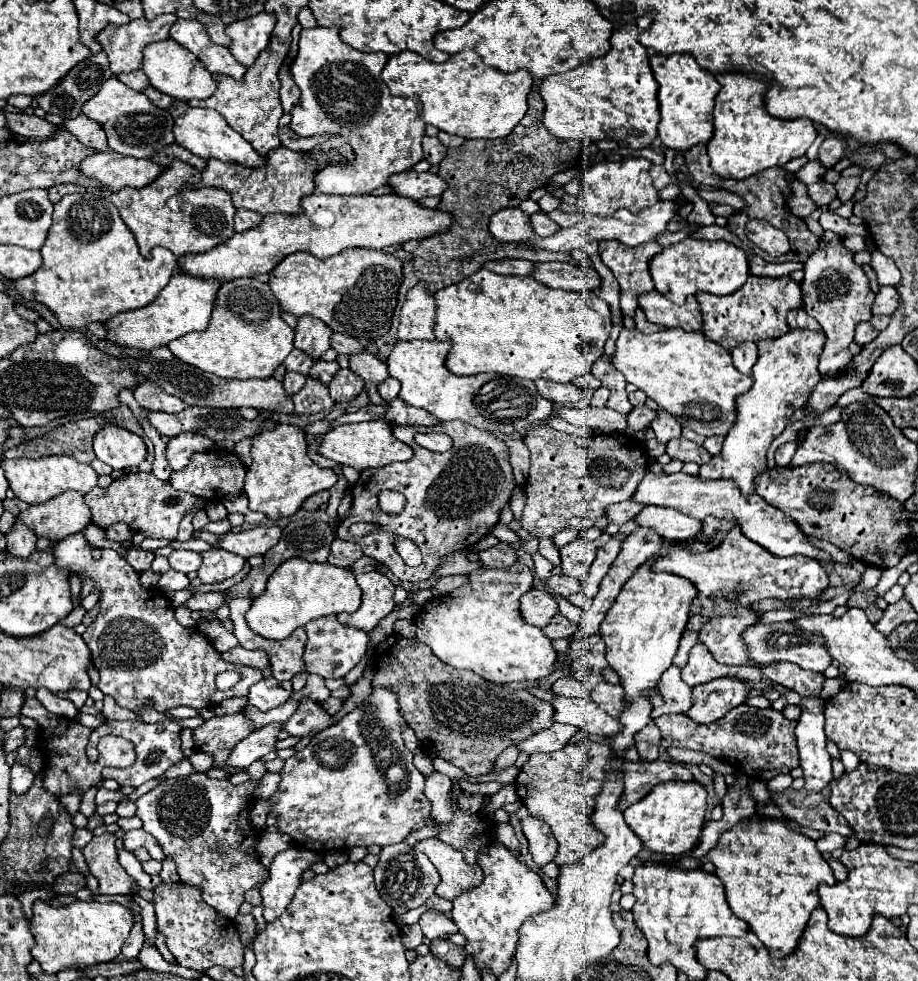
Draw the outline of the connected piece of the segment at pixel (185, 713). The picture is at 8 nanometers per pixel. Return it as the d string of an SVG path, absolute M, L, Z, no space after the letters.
M174 707L174 709L168 709L164 713L172 719L186 719L186 717L196 717L198 715L198 711L190 709L190 707Z

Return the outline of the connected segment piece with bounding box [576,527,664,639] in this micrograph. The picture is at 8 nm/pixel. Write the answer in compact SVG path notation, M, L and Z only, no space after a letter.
M636 527L636 529L624 539L622 551L620 551L616 563L610 567L608 575L602 579L602 583L600 583L600 591L598 591L598 595L594 597L592 607L590 607L588 611L584 611L584 615L582 615L582 621L580 621L578 631L576 631L576 637L578 637L578 639L592 637L592 635L596 635L596 633L600 631L600 623L602 623L602 619L606 617L608 609L610 609L612 603L616 601L616 597L618 597L618 593L622 591L624 583L634 575L634 571L636 571L644 561L648 561L652 555L656 555L656 553L662 549L662 545L664 545L664 539L662 539L656 531L652 531L652 529L648 529L648 527Z

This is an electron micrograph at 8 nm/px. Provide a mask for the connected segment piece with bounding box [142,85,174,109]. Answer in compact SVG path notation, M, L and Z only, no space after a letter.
M148 85L148 89L146 91L142 91L156 107L160 107L160 109L166 109L168 105L172 105L174 103L174 99L172 97L168 97L168 95L164 95L164 93L160 93L160 91L156 91L154 87L150 87Z

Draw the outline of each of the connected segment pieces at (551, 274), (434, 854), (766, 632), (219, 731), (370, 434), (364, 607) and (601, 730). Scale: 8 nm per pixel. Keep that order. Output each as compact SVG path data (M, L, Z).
M534 263L532 277L552 289L566 291L600 289L600 277L596 269L580 269L568 263Z
M436 837L418 841L412 849L428 855L428 859L434 863L440 873L436 895L448 901L456 899L462 891L482 883L482 869L478 865L468 865L460 851Z
M792 621L758 623L756 627L748 627L748 631L744 631L744 641L748 643L748 653L752 655L752 661L758 665L772 663L772 661L790 661L806 671L822 673L832 663L832 657L826 649L824 637L818 633L808 633L808 631L800 629Z
M244 713L212 717L202 727L194 729L194 743L198 751L212 753L214 767L226 769L232 749L254 729L254 723Z
M384 419L370 421L370 423L350 423L350 425L338 425L330 429L318 447L318 453L322 457L328 457L336 463L350 465L356 471L360 469L378 469L394 461L408 461L412 457L412 449L406 443L400 443L394 439L390 423Z
M378 571L362 573L356 579L362 587L362 605L354 613L340 613L338 619L348 627L372 631L376 623L396 607L392 599L396 587L384 573Z
M556 695L552 701L554 721L568 723L578 727L584 733L612 737L620 731L620 721L610 717L604 709L600 709L588 697L560 697Z

